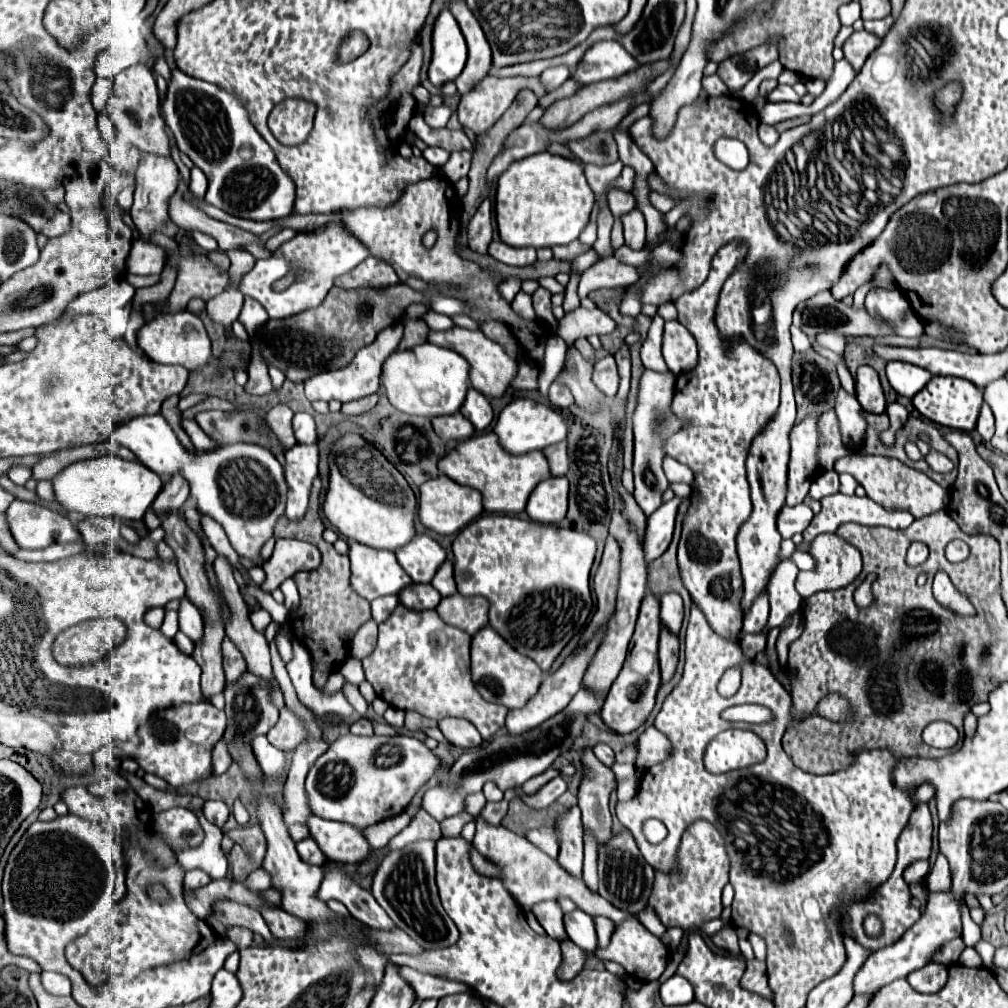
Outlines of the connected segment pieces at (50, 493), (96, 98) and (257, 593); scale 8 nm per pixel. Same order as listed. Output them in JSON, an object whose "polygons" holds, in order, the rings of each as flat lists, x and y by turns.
{"polygons":[[[47,479,39,481,39,483,37,483,37,495,39,495,41,499,45,499,45,501,53,501,53,499,55,499,53,483,51,483,51,481,47,481]],[[97,73,95,74,96,74,96,80,91,89,91,100,95,111,101,111,103,110,103,95,110,95,115,77,113,77,113,79,109,79,109,77,97,77]],[[247,586,244,592,256,598,260,606,270,613,273,621,279,624,286,623,289,616,288,610,283,604,277,603,272,596,267,596,271,595,270,593,263,592,261,589,251,586]]]}

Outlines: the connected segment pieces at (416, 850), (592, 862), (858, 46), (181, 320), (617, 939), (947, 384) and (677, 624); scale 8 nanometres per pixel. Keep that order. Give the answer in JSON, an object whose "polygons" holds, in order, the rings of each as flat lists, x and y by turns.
{"polygons":[[[417,841,417,843,407,845,401,851,393,851,391,855,387,855,383,859,383,863,379,865,379,869,375,871,371,893,373,891,375,891,377,903,387,911,387,915,395,921,395,925,399,929,403,929,411,939,415,939,421,947,425,947,425,949,437,949,437,947,451,945,449,943,451,939,457,941,457,935,455,935,457,929,449,921,449,915,445,913,445,909,441,907,437,885,435,885,435,841]],[[585,837,585,865,583,865,583,881,585,885,597,893,597,843,591,837]],[[863,29,863,31,855,31,855,33,847,39,847,43,843,45,843,51,845,51,847,61,853,63,853,67,859,71,859,69,863,67,865,59,869,57,869,53,871,53,873,49,877,49,879,43,881,43,879,37,867,33,867,31]],[[189,311,175,315,157,315,153,321,139,329,137,343,151,361,161,365,183,365,187,371,201,371,211,359,211,341,207,329,203,321]],[[629,915,623,923,619,923,615,927,615,933,611,937,611,943,605,949,597,949,595,955,599,961,615,961,621,963,627,973,643,983,647,981,655,981,661,977,661,973,665,971,667,963,669,963,669,947,661,941,661,937,653,935,651,931,645,929,645,925,639,921,637,915]],[[933,377,915,397,913,397,913,405,915,409,931,419,933,423,951,427,951,429,959,429,959,431,973,431,975,423,979,419,979,411,981,411,981,403,983,403,983,393,977,385,973,385,967,379,961,377]],[[671,591,661,595,661,621,665,627,669,627,669,631,679,633,681,629,681,621,683,621,683,601,681,595]]]}

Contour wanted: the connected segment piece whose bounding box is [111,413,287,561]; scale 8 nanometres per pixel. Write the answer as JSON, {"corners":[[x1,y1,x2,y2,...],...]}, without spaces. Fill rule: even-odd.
{"corners":[[161,413,135,417,117,427,111,439,131,449,135,457,159,477,181,475,189,487,199,513,213,517,227,533,233,549,241,557,259,561,261,547,273,537,273,527,285,513,287,481,281,463,271,451,259,445,235,443,211,451,189,451]]}

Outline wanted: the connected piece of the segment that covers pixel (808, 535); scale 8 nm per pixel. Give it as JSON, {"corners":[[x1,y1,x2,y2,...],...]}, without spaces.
{"corners":[[831,495,831,497,823,497,823,505,821,505,821,513,813,517,811,525,809,525,809,531,803,533,803,541,795,547,795,551,801,551,801,553,807,553,811,549,811,543,813,539,819,535,819,533,825,533,825,531,835,531,839,525,843,523,849,523,849,521,855,521,855,523,861,523,865,526,885,526,891,529,906,529,913,521,914,517,908,511,891,511,891,509,885,509,883,505,875,503,873,499,867,496,857,497,857,495]]}

